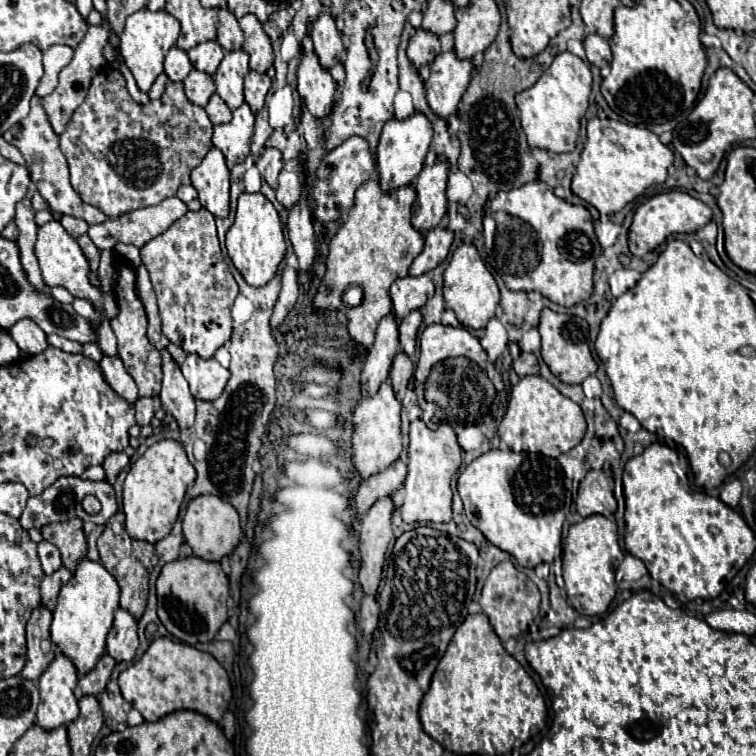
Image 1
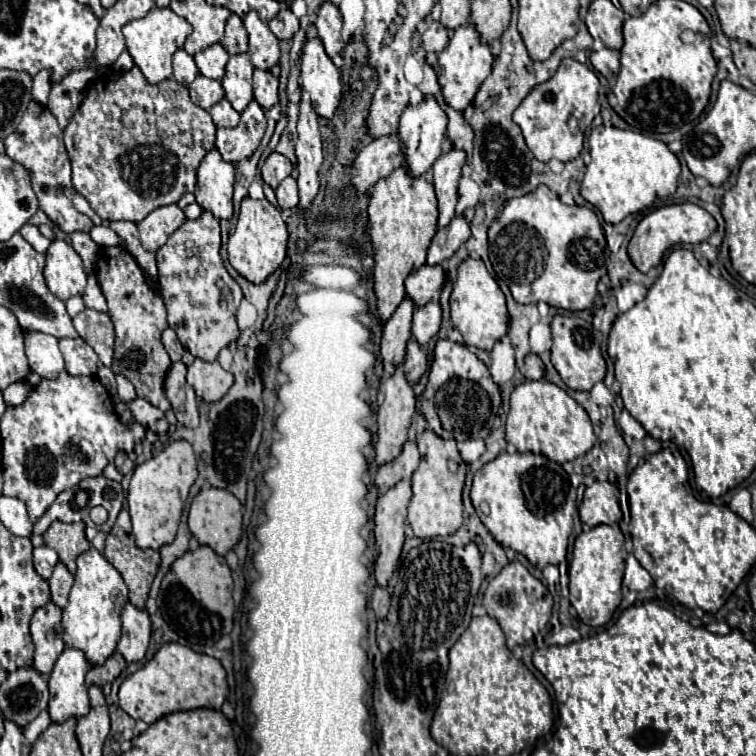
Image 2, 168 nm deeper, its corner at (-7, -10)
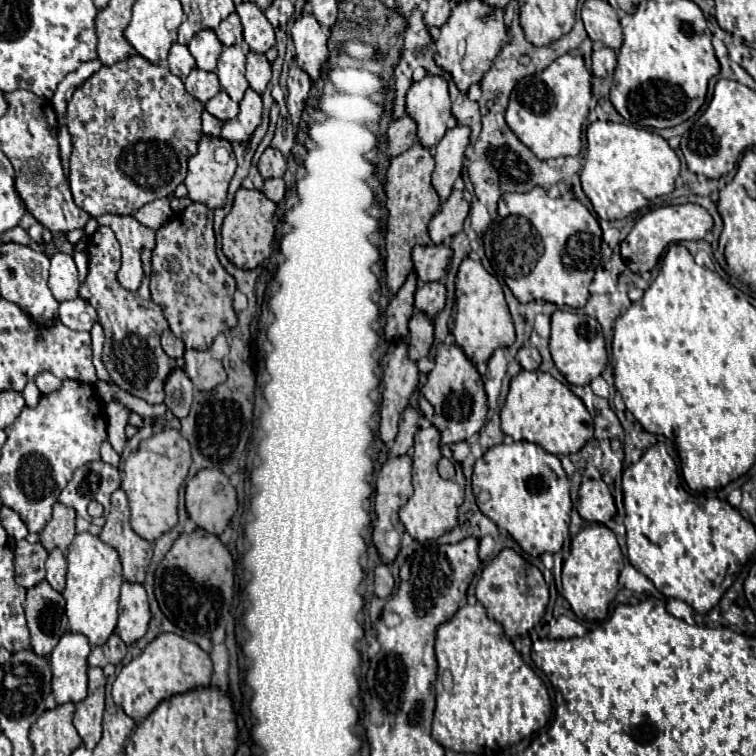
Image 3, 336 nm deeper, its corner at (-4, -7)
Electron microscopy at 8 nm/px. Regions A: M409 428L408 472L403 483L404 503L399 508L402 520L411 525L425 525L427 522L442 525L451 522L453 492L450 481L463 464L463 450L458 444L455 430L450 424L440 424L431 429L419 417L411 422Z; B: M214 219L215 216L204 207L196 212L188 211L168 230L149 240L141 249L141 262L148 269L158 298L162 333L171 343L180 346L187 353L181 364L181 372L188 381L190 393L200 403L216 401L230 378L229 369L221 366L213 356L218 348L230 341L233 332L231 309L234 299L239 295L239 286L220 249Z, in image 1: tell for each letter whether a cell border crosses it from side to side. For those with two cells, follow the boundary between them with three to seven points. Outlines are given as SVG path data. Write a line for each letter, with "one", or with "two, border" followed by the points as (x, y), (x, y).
A: one
B: two, border (187, 354), (195, 352), (204, 358), (213, 357)

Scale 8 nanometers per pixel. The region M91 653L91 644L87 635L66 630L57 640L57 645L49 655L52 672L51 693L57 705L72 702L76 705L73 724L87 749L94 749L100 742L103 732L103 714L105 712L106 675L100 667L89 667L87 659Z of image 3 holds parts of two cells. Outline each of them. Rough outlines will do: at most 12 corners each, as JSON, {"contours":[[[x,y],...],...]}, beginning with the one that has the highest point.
{"contours":[[[66,630],[49,655],[57,705],[84,700],[87,635]],[[88,668],[88,690],[73,724],[87,749],[103,732],[106,675]]]}

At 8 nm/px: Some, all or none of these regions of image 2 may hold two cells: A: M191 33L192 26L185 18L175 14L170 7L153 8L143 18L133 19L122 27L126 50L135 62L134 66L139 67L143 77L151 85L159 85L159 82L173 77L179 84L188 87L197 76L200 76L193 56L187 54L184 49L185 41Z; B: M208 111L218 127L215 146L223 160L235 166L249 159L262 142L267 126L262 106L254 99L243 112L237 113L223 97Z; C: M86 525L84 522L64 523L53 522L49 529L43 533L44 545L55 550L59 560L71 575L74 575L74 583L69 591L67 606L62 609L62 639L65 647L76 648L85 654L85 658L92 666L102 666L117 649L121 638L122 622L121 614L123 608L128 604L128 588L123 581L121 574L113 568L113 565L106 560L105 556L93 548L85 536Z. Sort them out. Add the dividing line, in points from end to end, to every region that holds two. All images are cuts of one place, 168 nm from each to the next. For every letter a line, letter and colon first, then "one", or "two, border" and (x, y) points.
A: two, border (183, 49), (180, 48), (171, 57), (172, 76)
B: two, border (240, 113), (237, 125), (233, 127), (218, 127)
C: two, border (91, 547), (83, 551), (76, 558), (76, 571), (74, 575)

